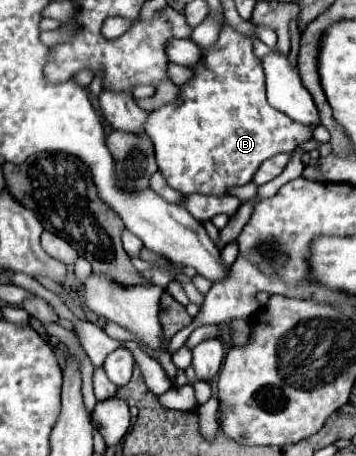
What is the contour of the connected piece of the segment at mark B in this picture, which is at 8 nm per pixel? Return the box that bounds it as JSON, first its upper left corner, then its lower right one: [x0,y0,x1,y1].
[146,22,312,196]

